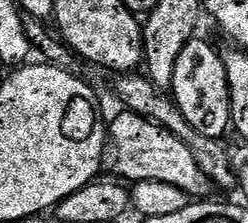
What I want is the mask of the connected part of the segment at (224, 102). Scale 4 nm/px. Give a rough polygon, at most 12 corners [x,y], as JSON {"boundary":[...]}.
{"boundary":[[192,40],[170,95],[198,134],[223,141],[232,98],[221,49]]}

